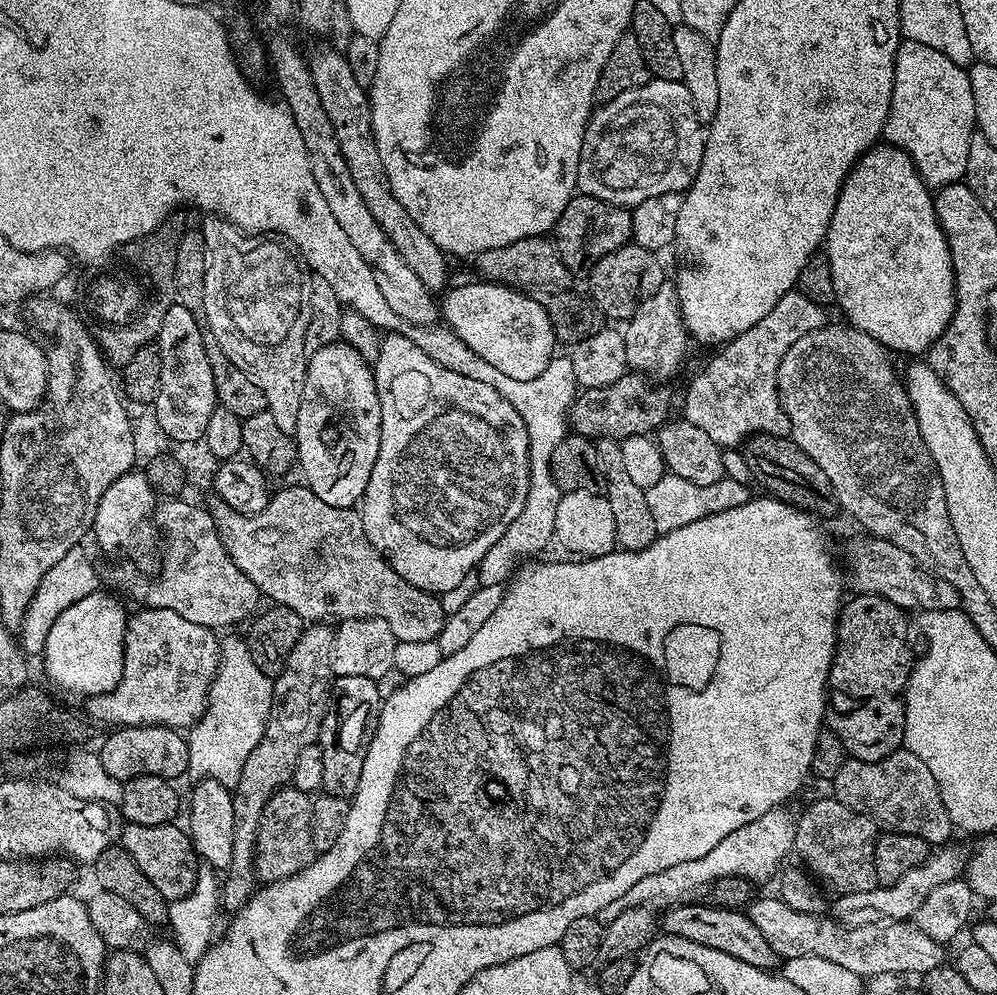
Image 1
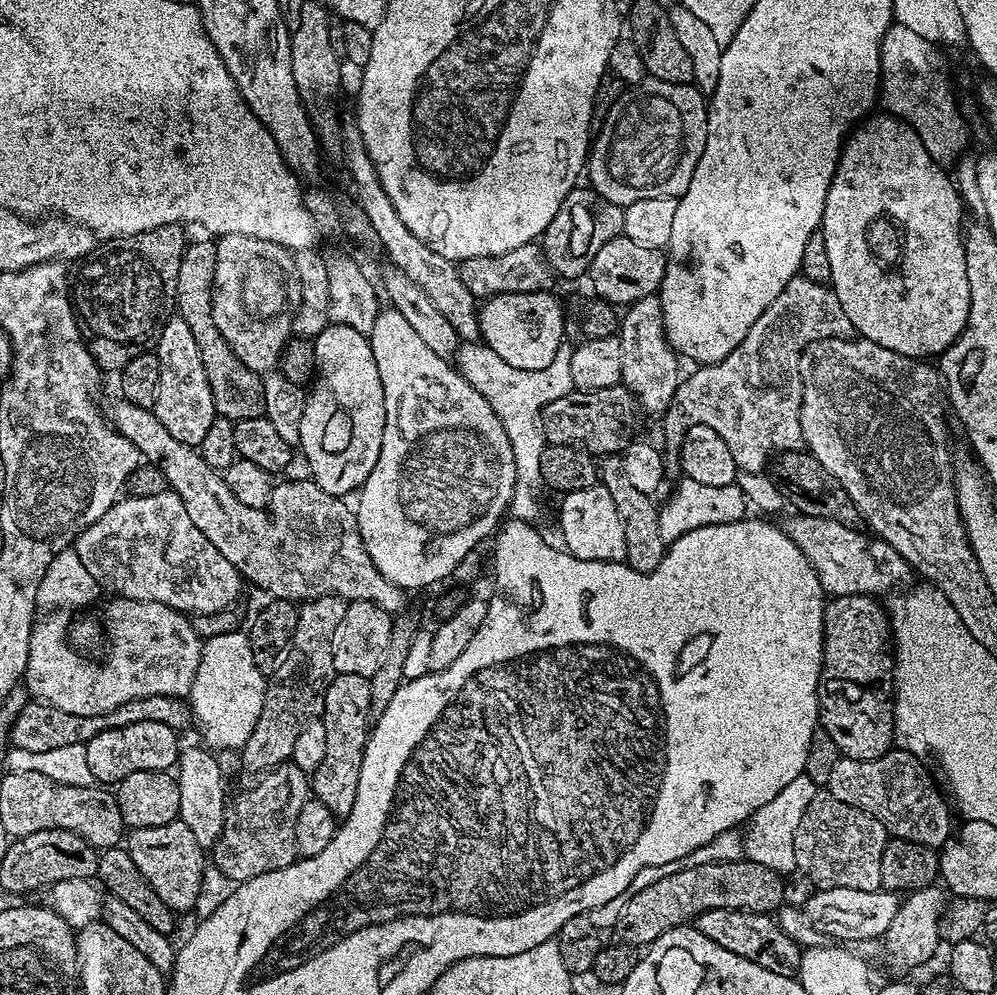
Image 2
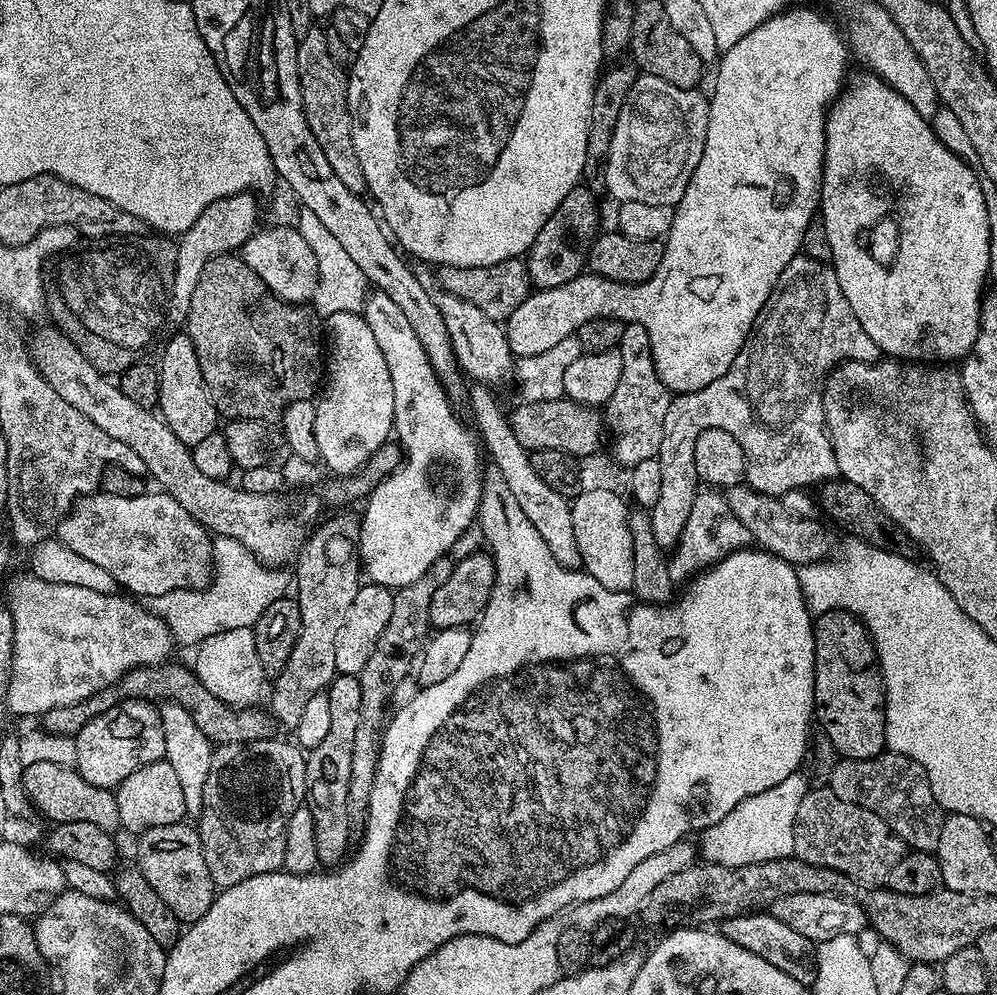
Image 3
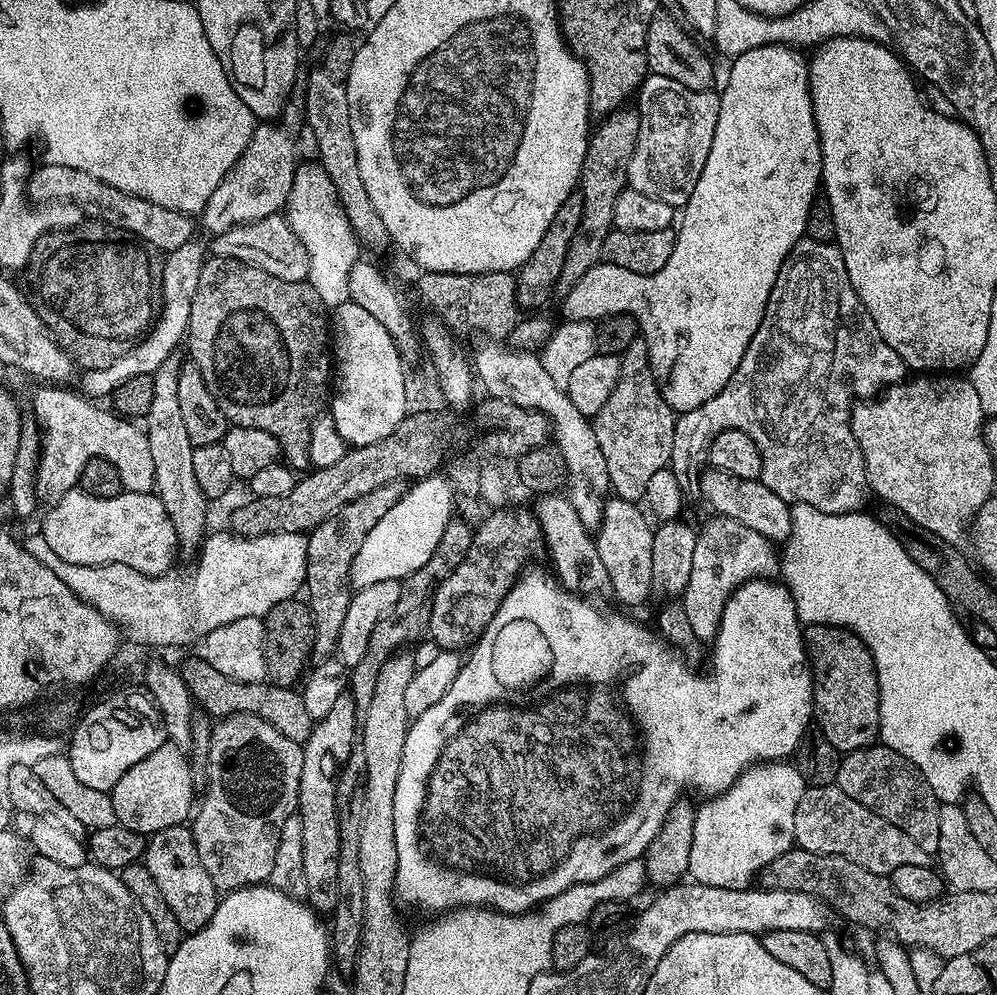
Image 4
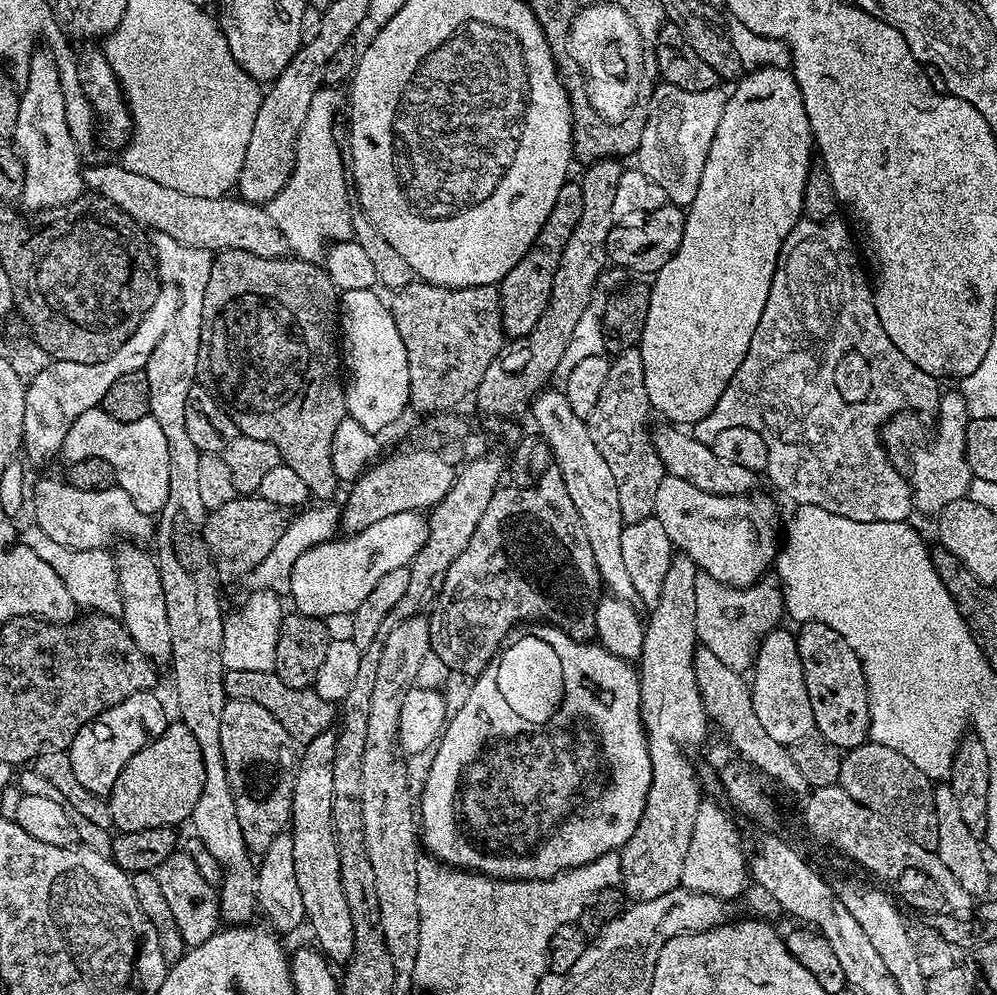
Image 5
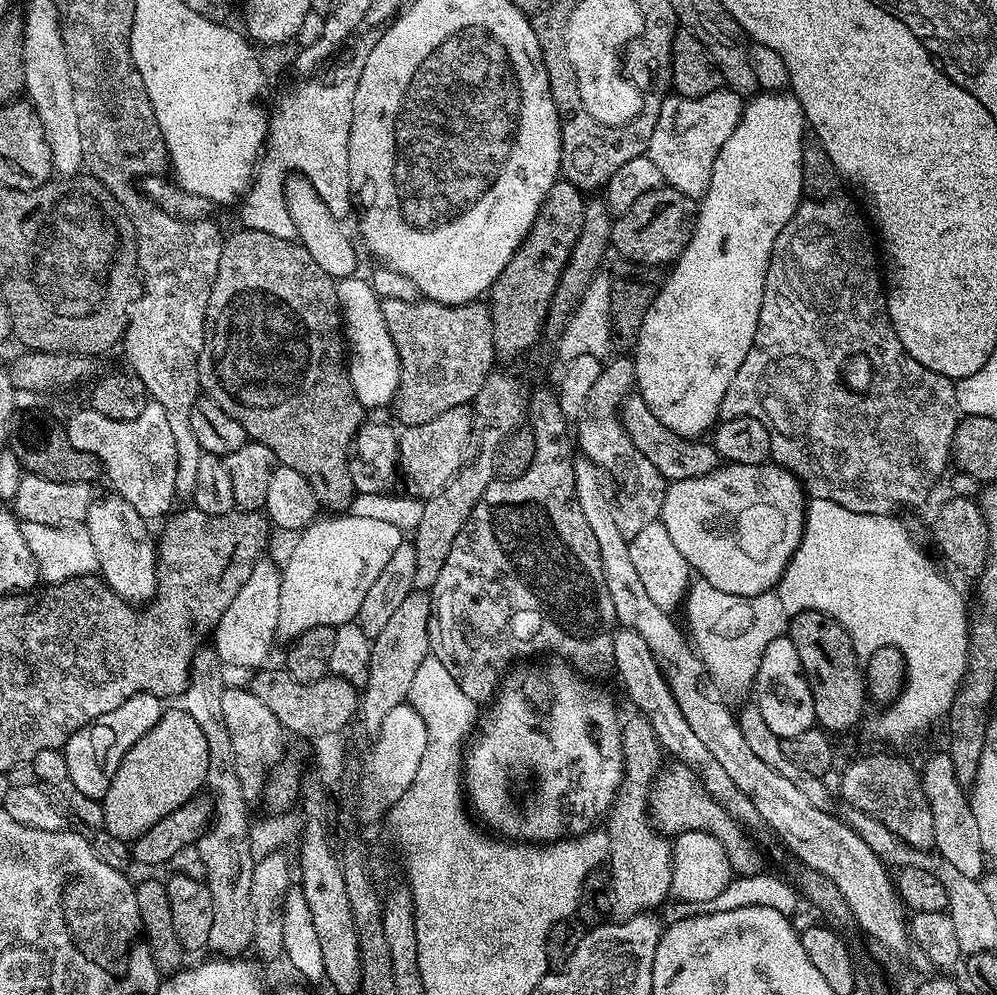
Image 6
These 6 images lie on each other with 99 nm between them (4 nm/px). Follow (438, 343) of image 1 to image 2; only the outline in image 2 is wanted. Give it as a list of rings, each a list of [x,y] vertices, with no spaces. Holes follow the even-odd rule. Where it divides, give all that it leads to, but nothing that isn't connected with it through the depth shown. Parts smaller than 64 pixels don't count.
[[[464,342],[459,345],[454,357],[455,367],[490,402],[490,406],[502,422],[506,434],[510,438],[510,446],[514,450],[514,462],[516,463],[516,493],[512,495],[510,505],[511,517],[515,520],[526,520],[536,522],[540,516],[540,491],[545,491],[546,485],[542,478],[540,463],[542,462],[542,450],[546,447],[544,439],[544,427],[540,421],[540,413],[554,398],[562,398],[568,392],[573,391],[572,379],[570,378],[570,358],[572,357],[573,345],[568,342],[561,343],[559,350],[554,354],[554,362],[546,366],[546,370],[518,370],[514,366],[506,366],[494,350],[490,350],[483,342]]]

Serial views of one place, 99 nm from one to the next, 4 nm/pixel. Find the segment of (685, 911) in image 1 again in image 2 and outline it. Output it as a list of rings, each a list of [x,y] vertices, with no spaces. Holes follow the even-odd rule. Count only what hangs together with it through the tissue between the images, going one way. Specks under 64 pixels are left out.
[[[706,910],[696,917],[694,926],[706,934],[710,942],[718,942],[722,950],[730,950],[730,954],[738,954],[738,958],[746,958],[746,962],[754,962],[766,970],[774,970],[774,974],[795,977],[800,971],[801,945],[786,935],[771,915],[742,910]]]

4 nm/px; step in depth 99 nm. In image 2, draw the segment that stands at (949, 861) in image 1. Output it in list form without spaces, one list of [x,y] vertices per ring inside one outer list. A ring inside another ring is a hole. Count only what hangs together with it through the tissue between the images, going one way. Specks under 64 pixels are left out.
[[[821,888],[813,891],[813,896],[802,904],[804,913],[810,918],[810,922],[819,930],[821,935],[831,938],[836,942],[848,942],[844,940],[872,940],[883,937],[884,931],[894,922],[894,914],[898,914],[901,897],[894,892],[883,890],[846,890],[845,888]]]

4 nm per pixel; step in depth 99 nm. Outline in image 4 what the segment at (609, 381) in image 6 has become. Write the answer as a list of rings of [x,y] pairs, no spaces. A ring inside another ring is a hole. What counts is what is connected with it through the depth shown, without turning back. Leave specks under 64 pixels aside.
[[[642,338],[630,342],[620,356],[618,386],[614,386],[614,394],[594,418],[598,446],[602,446],[602,458],[606,458],[608,482],[619,499],[643,501],[646,482],[658,470],[669,467],[676,417],[656,384],[647,342]]]

